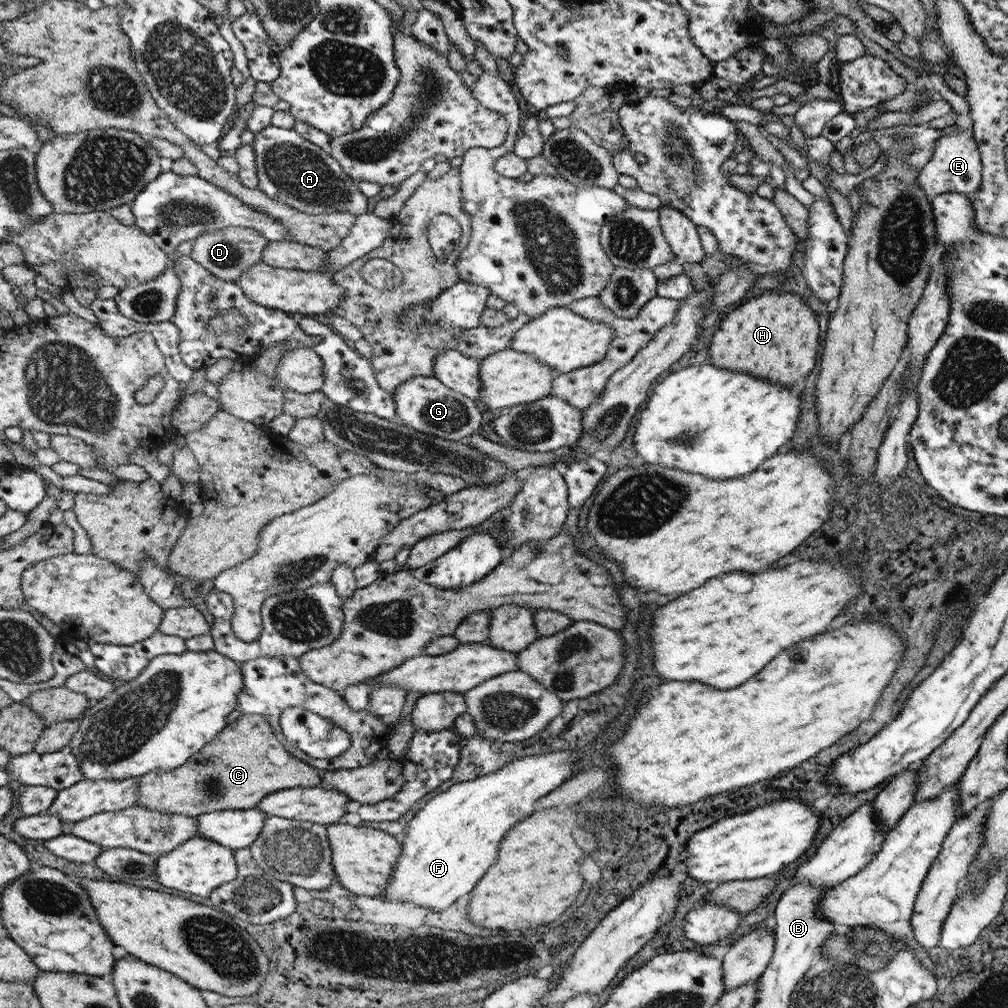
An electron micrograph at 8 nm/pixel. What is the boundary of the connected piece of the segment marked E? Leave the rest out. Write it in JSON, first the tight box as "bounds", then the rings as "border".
{"bounds":[917,128,982,199],"border":[[[944,128],[946,133],[938,138],[935,143],[934,154],[932,159],[918,173],[917,183],[925,192],[928,199],[938,198],[942,193],[964,193],[965,195],[977,194],[981,188],[982,167],[981,156],[978,145],[974,141],[973,132],[966,130],[952,131],[949,128]]]}

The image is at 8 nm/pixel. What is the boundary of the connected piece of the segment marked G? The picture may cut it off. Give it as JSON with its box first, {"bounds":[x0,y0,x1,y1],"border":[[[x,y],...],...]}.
{"bounds":[392,376,482,441],"border":[[[418,376],[415,379],[410,379],[395,393],[392,396],[398,419],[414,430],[446,440],[461,441],[480,426],[482,414],[480,414],[478,406],[474,404],[474,400],[463,396],[461,392],[444,386],[440,380],[433,376]]]}

